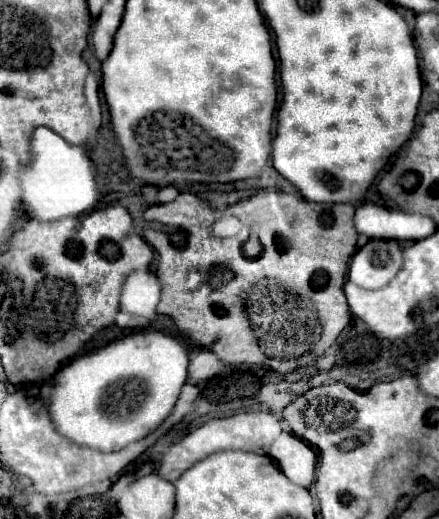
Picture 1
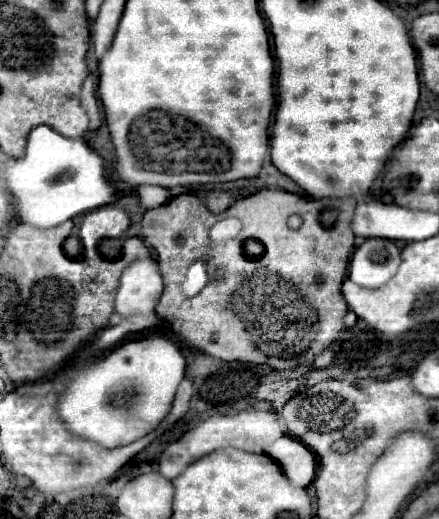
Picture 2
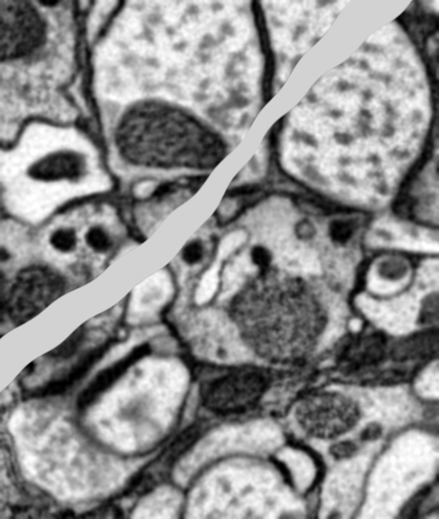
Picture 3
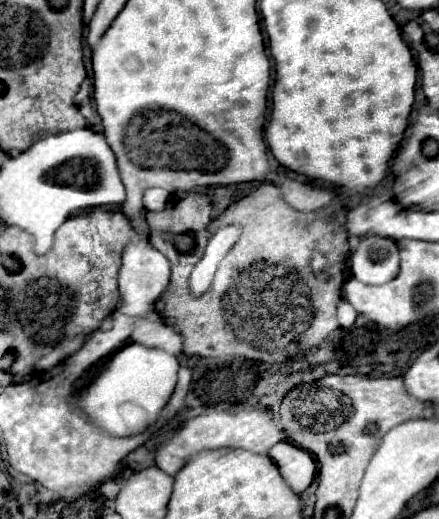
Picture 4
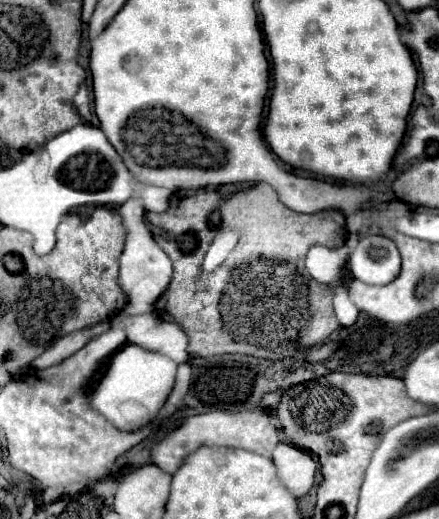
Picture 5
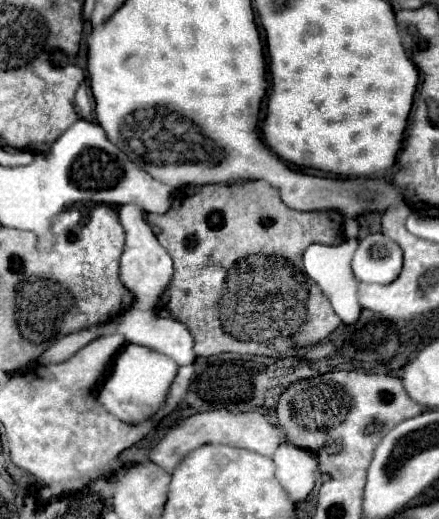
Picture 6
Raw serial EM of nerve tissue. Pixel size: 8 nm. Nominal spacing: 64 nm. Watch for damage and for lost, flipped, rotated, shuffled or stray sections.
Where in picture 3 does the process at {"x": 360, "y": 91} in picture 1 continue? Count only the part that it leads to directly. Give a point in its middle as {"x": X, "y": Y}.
{"x": 360, "y": 92}

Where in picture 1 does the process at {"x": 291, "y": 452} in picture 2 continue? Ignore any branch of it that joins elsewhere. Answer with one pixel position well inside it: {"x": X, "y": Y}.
{"x": 297, "y": 460}

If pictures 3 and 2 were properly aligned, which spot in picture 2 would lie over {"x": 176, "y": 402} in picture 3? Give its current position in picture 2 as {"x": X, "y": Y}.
{"x": 165, "y": 391}

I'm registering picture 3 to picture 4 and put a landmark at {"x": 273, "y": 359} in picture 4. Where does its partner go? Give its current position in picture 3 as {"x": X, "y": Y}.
{"x": 279, "y": 365}

